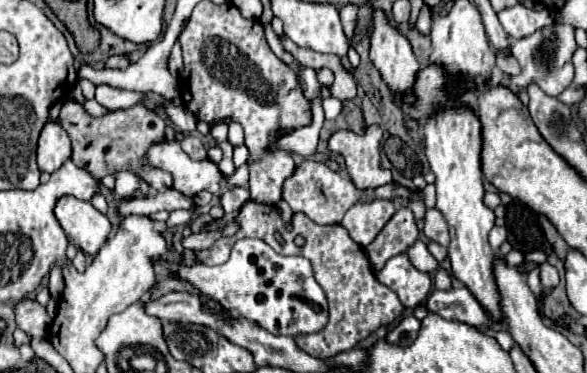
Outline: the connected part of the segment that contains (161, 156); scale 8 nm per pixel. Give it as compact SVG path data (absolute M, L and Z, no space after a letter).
M165 142L147 152L149 162L173 174L173 188L185 196L195 196L201 190L217 192L223 178L219 166L211 160L195 162L191 160L179 142Z

